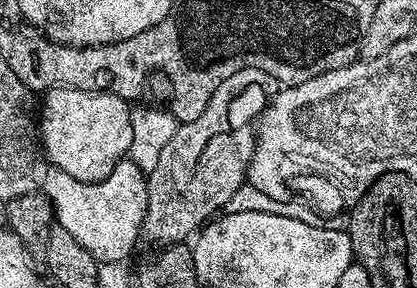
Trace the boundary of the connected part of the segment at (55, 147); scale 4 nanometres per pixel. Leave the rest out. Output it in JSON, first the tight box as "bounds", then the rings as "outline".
{"bounds":[37,89,133,181],"outline":[[[49,89],[42,94],[43,97],[43,110],[41,108],[37,113],[37,128],[41,134],[41,149],[46,154],[48,162],[54,168],[65,171],[65,175],[69,175],[78,181],[103,181],[113,170],[117,167],[119,161],[124,160],[131,152],[131,144],[133,143],[133,123],[131,122],[132,106],[123,98],[116,95],[116,93],[94,93],[93,91],[81,91],[80,89]]]}

